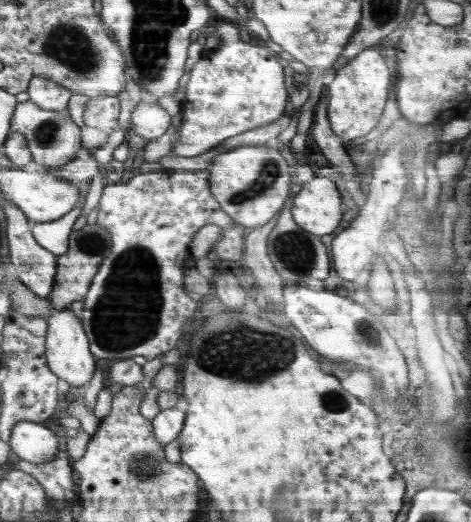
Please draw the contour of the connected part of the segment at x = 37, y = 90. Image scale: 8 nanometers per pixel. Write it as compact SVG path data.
M42 77L31 80L26 94L28 94L30 102L37 107L46 108L48 111L68 110L74 95L67 88Z

